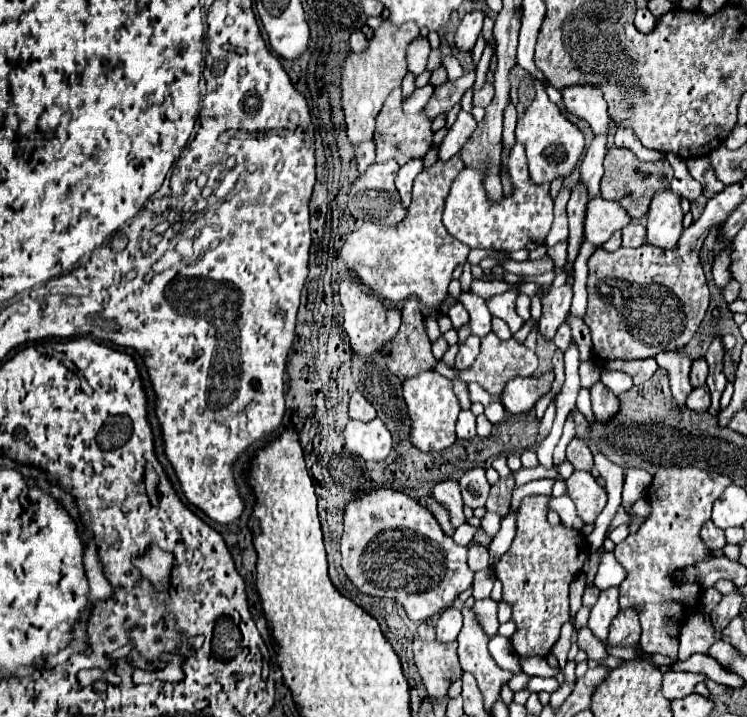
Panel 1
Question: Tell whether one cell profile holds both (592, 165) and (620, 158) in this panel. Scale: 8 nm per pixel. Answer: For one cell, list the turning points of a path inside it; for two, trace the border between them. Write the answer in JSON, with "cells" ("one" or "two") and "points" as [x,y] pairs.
{"cells":"two","points":[[599,196],[600,181],[602,180],[604,174],[603,162],[607,150]]}

